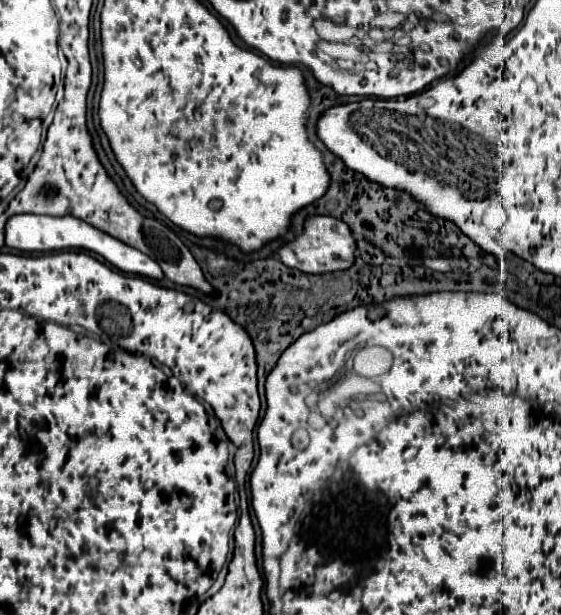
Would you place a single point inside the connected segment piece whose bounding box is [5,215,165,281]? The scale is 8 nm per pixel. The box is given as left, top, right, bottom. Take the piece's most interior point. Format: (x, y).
(31, 233)

